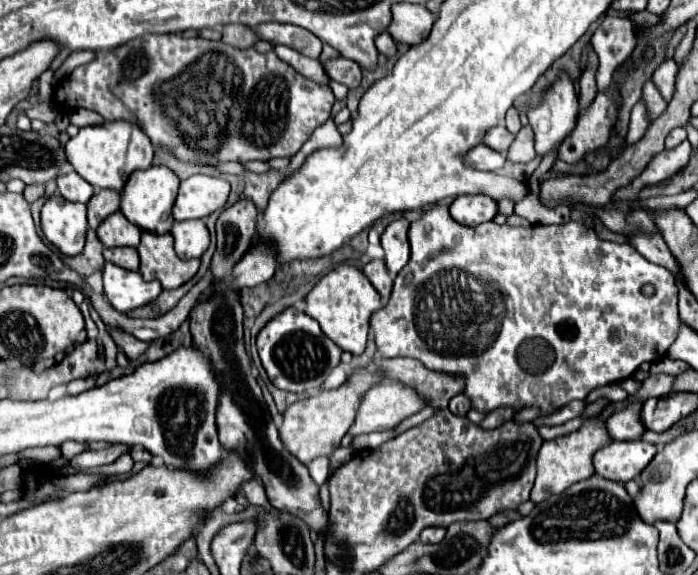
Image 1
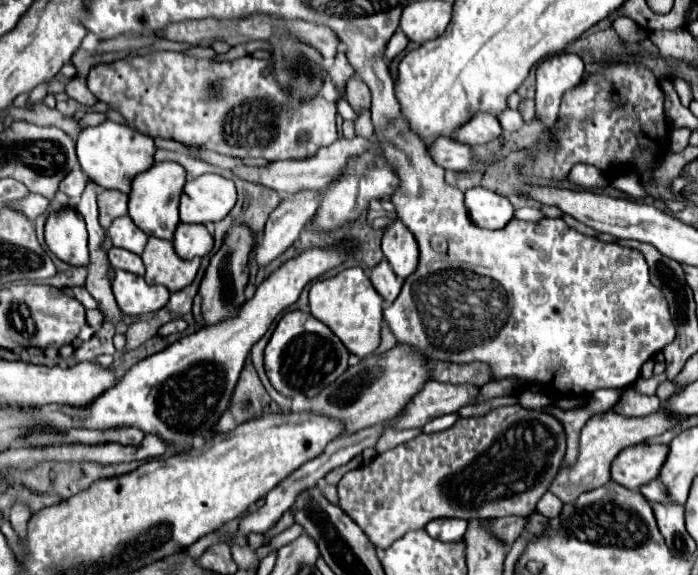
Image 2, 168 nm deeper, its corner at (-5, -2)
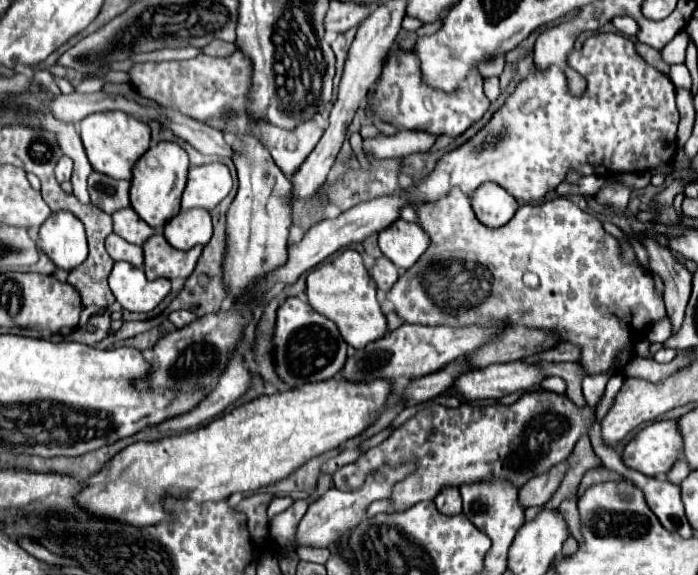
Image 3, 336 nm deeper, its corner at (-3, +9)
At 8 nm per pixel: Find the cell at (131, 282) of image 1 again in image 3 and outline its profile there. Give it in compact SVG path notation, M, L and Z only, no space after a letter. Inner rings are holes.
M119 261L115 263L109 275L109 287L123 309L147 313L165 299L165 295L171 291L171 281L167 279L149 281L143 269Z

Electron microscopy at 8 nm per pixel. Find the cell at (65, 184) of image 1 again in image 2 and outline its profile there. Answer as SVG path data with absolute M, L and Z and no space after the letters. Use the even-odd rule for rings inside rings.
M75 168L73 172L69 172L69 174L63 178L63 182L59 184L59 190L65 192L73 202L77 202L79 196L83 194L83 190L85 190L85 182L87 182L85 174L83 174L79 168Z

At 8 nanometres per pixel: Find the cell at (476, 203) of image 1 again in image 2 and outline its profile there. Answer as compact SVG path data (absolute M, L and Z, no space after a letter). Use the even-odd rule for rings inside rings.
M481 186L469 188L465 192L465 206L469 210L471 220L479 228L489 228L489 230L505 228L515 212L513 204L505 196L499 196Z

